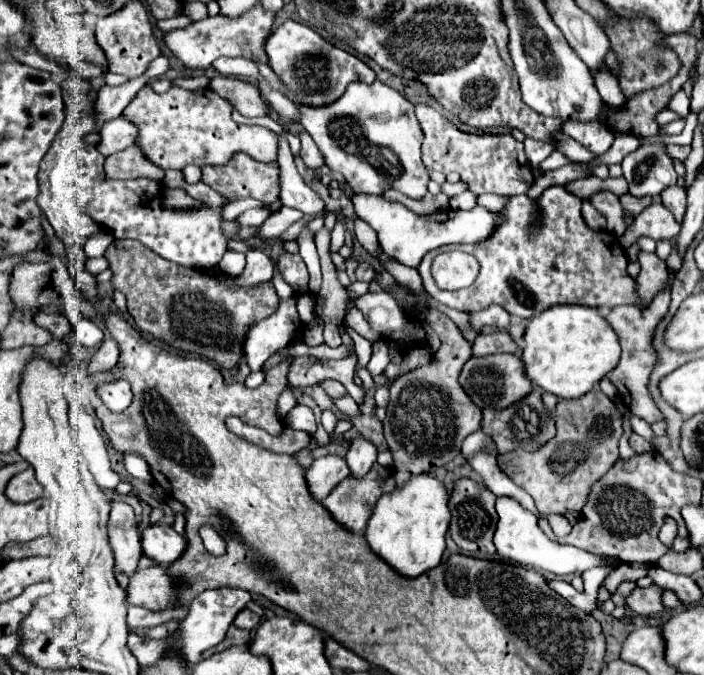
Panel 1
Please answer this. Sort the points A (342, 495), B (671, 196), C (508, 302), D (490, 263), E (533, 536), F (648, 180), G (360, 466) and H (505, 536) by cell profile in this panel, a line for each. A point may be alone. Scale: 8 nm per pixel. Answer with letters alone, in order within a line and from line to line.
A
B
C D
E H
F
G

